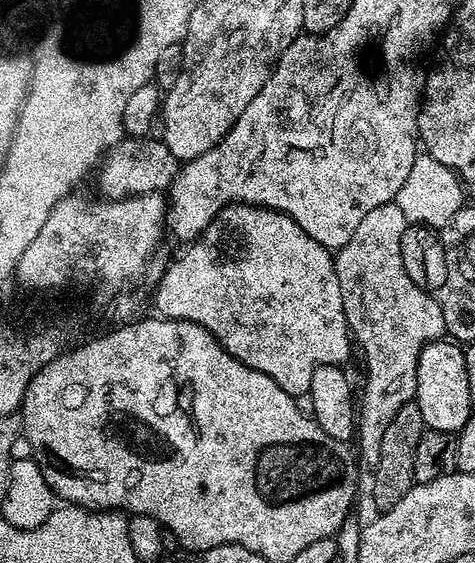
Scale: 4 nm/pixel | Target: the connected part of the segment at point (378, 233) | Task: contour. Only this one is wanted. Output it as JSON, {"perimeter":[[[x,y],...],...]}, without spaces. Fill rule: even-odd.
{"perimeter":[[[395,201],[374,208],[358,224],[350,244],[335,251],[338,288],[351,337],[364,357],[364,395],[358,398],[355,439],[360,440],[358,462],[368,472],[378,468],[378,452],[386,427],[402,404],[413,401],[418,380],[418,356],[426,344],[445,337],[442,308],[419,282],[406,276],[402,264],[402,232],[409,225]]]}

